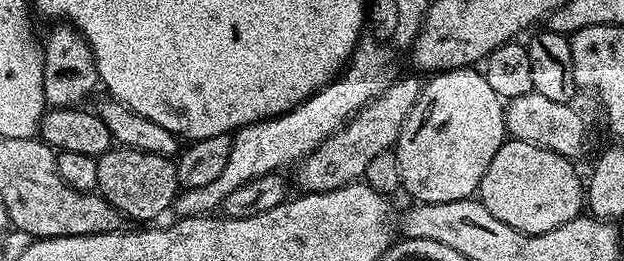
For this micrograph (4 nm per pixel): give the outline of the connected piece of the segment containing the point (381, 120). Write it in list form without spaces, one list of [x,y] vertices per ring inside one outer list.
[[[417,74],[399,78],[388,90],[371,103],[365,103],[335,135],[328,137],[311,155],[296,164],[298,183],[303,192],[331,191],[349,183],[357,183],[365,176],[370,162],[378,154],[397,144],[398,134],[422,92],[423,80]]]

